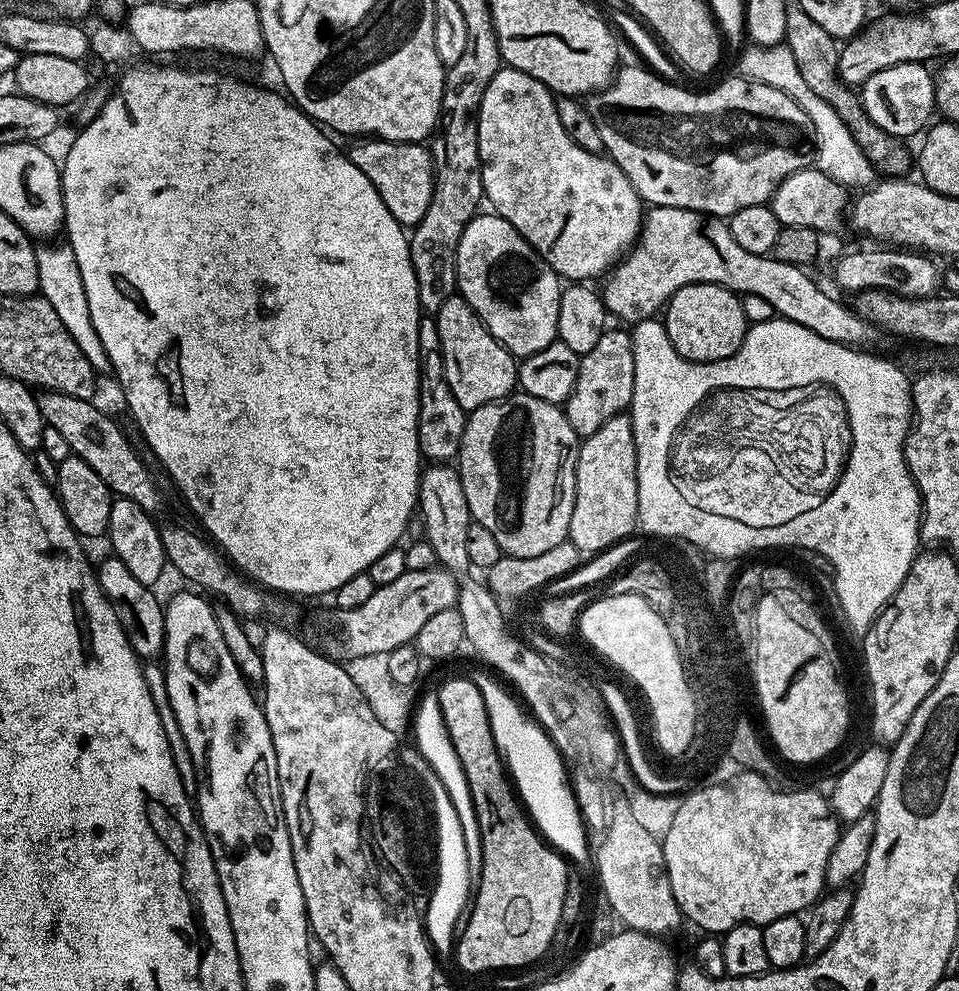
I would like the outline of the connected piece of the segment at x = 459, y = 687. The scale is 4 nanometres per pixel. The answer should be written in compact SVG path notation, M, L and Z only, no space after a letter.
M456 676L438 688L436 697L442 706L442 718L446 722L450 742L454 742L454 754L458 754L462 770L466 770L466 782L470 782L470 798L474 798L474 814L478 814L478 830L482 838L482 874L474 892L470 922L454 944L456 964L464 972L489 971L488 973L493 970L520 970L525 966L535 965L532 963L548 947L553 947L556 928L562 918L562 902L570 879L569 865L561 853L545 843L518 799L504 757L496 744L479 683L475 679L463 680Z

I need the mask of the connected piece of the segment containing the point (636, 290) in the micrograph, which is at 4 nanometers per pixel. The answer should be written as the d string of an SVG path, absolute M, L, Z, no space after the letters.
M649 207L640 225L640 234L630 251L603 277L602 295L609 313L629 325L651 320L682 286L717 284L741 297L757 296L770 302L777 317L798 322L830 342L849 346L872 346L878 330L868 324L855 308L842 299L824 294L803 267L778 261L774 255L750 254L734 242L734 234L719 216L707 216L685 208Z

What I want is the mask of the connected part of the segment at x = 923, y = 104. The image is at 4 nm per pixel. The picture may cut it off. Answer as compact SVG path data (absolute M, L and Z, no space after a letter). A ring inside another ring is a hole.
M923 63L899 64L890 66L886 70L878 70L859 89L860 103L864 106L864 112L886 134L897 138L908 138L923 133L929 127L936 106L936 82L933 73L927 72ZM929 119L929 120L928 120Z

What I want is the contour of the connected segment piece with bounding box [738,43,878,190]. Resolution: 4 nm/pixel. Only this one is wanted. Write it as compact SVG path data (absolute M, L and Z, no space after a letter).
M775 44L769 48L748 46L740 54L739 75L758 84L774 86L802 105L806 118L810 118L812 123L814 164L822 174L826 174L834 182L844 185L849 190L863 189L877 179L878 173L876 169L872 167L872 163L866 158L862 146L858 146L858 142L854 138L854 134L849 130L848 124L842 122L842 118L838 118L834 106L827 104L825 100L820 100L806 86L806 82L802 82L802 74L796 72L794 54L790 54L787 44Z

